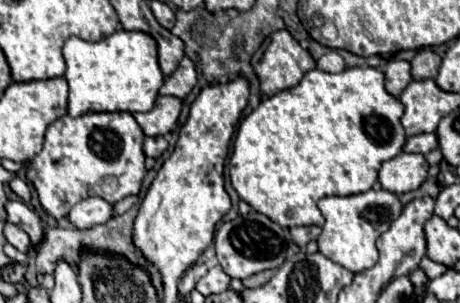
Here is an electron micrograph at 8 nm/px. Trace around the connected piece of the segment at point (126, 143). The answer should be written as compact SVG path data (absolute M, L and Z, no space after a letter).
M84 113L80 117L64 115L48 125L44 149L30 161L28 179L34 183L42 207L62 219L68 211L86 197L102 197L118 203L126 195L140 191L146 175L144 167L144 133L132 113Z

